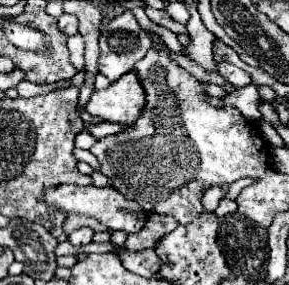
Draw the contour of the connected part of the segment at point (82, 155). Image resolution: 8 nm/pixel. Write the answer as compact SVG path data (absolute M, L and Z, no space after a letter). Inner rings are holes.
M75 148L73 154L77 161L86 162L93 169L100 170L98 160L95 158L95 156L93 156L93 154L91 154L91 152L89 152L89 150Z

